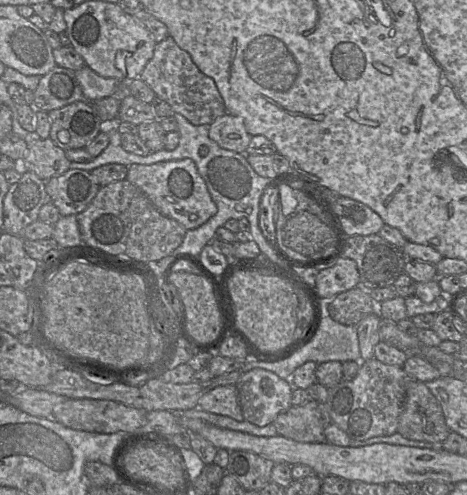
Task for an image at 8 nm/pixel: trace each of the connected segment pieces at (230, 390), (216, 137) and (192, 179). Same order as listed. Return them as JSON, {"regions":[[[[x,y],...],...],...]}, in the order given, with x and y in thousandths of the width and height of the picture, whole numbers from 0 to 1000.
{"regions":[[[[505,778],[467,780],[437,796],[424,810],[437,830],[520,851]]],[[[484,226],[448,251],[448,277],[473,299],[507,309],[525,309],[540,275],[527,265],[516,236]]],[[[411,321],[343,325],[330,331],[283,331],[270,364],[298,380],[349,434],[377,444],[398,465],[418,463],[465,430],[441,370]]]]}

